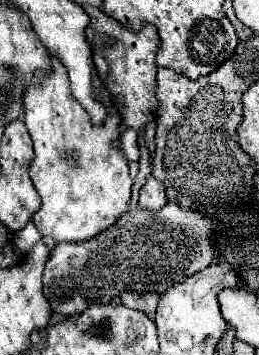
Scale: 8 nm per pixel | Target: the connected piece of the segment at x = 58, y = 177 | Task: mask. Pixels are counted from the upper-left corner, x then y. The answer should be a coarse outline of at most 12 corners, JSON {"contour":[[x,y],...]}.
{"contour":[[56,59],[24,93],[34,225],[82,243],[128,209],[120,113],[94,125]]}

